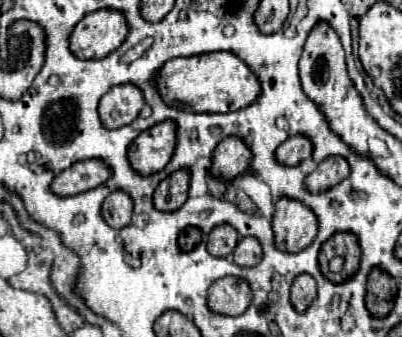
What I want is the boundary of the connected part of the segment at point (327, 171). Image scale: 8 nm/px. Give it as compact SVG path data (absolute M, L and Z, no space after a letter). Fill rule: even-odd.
M327 157L317 165L313 173L305 177L305 189L309 189L309 193L321 193L341 183L347 175L349 175L349 165L343 157Z

